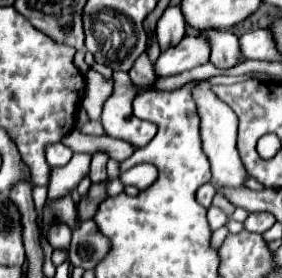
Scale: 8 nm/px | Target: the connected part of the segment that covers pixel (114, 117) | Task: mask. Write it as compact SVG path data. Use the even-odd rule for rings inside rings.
M114 71L113 93L103 103L101 123L103 127L107 127L105 133L109 137L117 137L129 141L135 147L143 147L155 137L157 125L133 117L131 101L136 95L137 91L133 88L129 74L124 71Z

